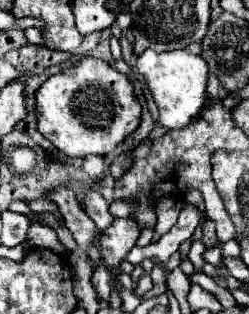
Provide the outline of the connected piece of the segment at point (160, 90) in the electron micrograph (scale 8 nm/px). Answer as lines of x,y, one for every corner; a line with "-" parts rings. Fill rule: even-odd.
145,50
137,58
137,70
145,76
147,86
157,102
159,108
159,122
167,130
179,130
191,122
193,116
197,116
207,100
207,64
199,54
193,54
189,50
173,50
173,52
161,52

